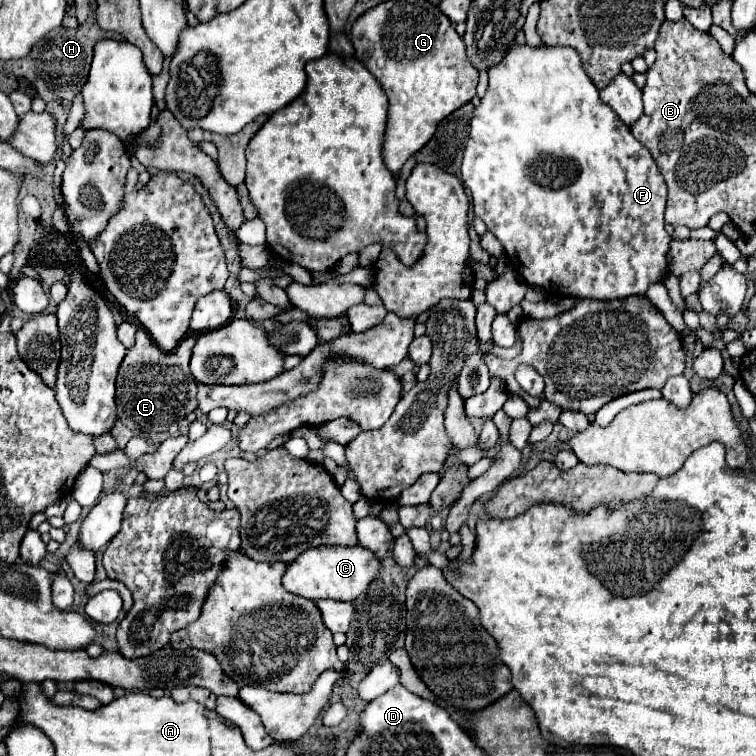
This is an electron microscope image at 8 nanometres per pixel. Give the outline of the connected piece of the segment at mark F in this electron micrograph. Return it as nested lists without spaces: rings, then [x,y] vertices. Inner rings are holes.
[[[508,44],[508,50],[504,54],[504,58],[490,66],[488,68],[488,78],[490,78],[490,84],[488,84],[488,90],[484,94],[484,98],[480,100],[480,106],[474,108],[474,116],[470,120],[470,134],[468,134],[468,142],[466,142],[466,150],[464,150],[464,162],[462,162],[462,180],[464,184],[470,188],[472,192],[472,210],[478,218],[484,220],[486,228],[502,242],[514,270],[526,280],[526,284],[530,286],[538,286],[542,290],[546,290],[548,294],[554,294],[554,296],[570,296],[570,298],[594,298],[594,300],[614,300],[614,298],[628,298],[628,296],[644,296],[646,290],[648,290],[648,284],[656,284],[656,282],[662,282],[664,280],[664,274],[668,272],[668,260],[666,260],[666,254],[668,254],[668,248],[670,248],[670,240],[672,236],[664,230],[664,210],[666,210],[666,182],[660,174],[660,170],[656,168],[648,148],[644,144],[640,144],[632,134],[630,134],[630,128],[616,116],[616,112],[612,108],[608,108],[608,104],[604,104],[598,96],[598,88],[592,84],[592,80],[588,78],[588,74],[584,72],[584,66],[582,66],[582,60],[578,56],[578,52],[574,48],[568,48],[568,46],[546,46],[546,44],[540,44],[540,46],[528,46],[528,44]]]

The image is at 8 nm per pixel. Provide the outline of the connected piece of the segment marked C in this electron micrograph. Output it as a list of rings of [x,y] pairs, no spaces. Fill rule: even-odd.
[[[316,546],[304,550],[286,566],[282,584],[288,592],[300,594],[308,600],[354,600],[366,592],[370,582],[380,572],[380,560],[362,546]]]

